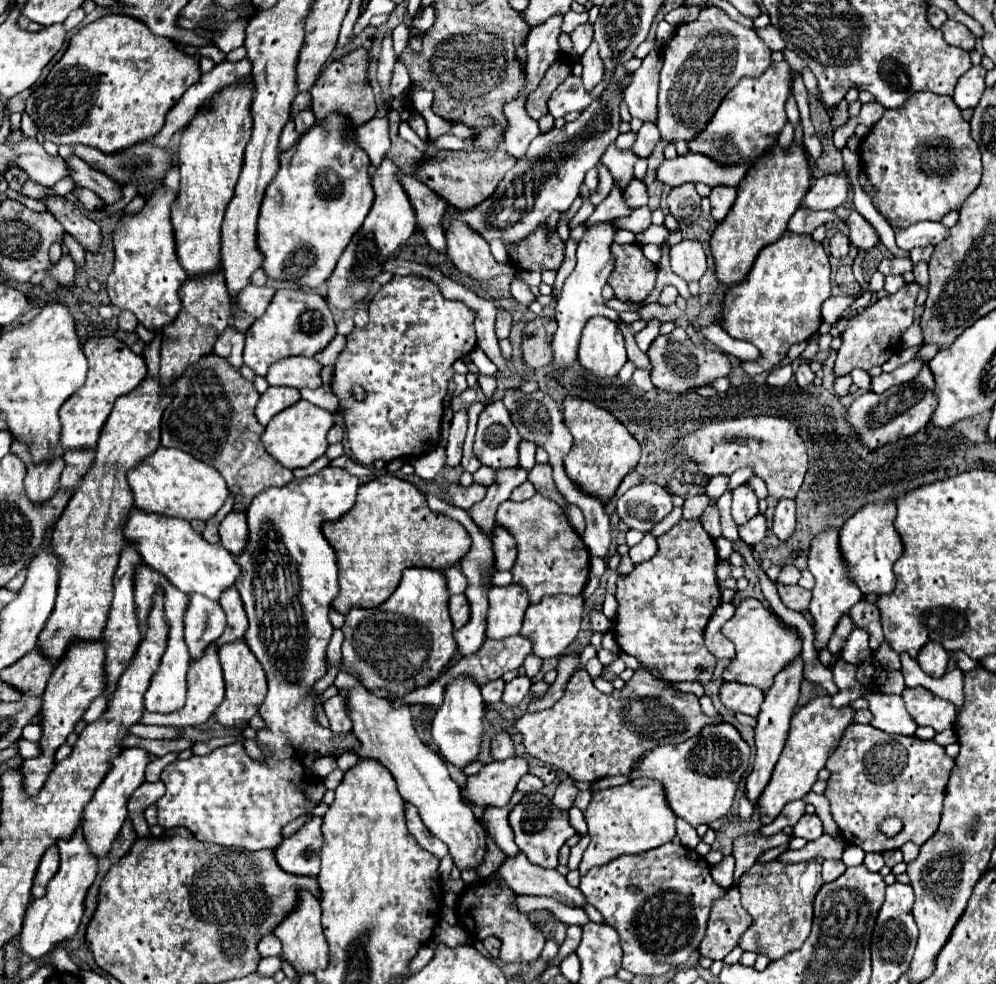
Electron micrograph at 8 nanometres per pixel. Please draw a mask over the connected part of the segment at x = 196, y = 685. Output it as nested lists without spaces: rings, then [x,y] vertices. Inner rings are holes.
[[[211,643],[199,659],[191,661],[189,671],[187,671],[187,685],[189,685],[187,703],[181,709],[181,713],[177,713],[177,715],[149,715],[149,713],[145,713],[141,723],[145,723],[145,725],[173,725],[173,727],[191,725],[191,727],[195,727],[195,725],[205,723],[213,715],[213,711],[217,709],[217,705],[223,701],[223,695],[225,695],[223,671],[221,671],[219,657],[217,657],[217,643]]]

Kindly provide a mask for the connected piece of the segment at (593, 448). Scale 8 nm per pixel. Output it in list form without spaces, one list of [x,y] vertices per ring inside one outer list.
[[[567,397],[563,403],[563,417],[573,435],[573,447],[565,457],[565,471],[569,479],[577,483],[577,487],[581,487],[583,493],[607,505],[609,499],[613,499],[623,477],[635,469],[641,457],[641,447],[637,439],[609,411],[593,405],[591,401]]]

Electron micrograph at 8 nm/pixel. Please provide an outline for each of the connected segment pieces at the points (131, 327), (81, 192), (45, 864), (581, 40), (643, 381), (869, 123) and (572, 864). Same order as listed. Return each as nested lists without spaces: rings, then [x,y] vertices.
[[[121,311],[117,321],[119,321],[119,329],[125,331],[125,333],[135,333],[137,331],[137,319],[133,317],[131,311]]]
[[[77,187],[75,191],[75,197],[79,199],[79,203],[87,209],[87,211],[97,211],[97,209],[103,209],[103,199],[97,195],[97,193],[93,193],[91,189],[83,189],[83,187]]]
[[[49,847],[49,851],[45,851],[41,863],[39,863],[39,869],[37,869],[37,875],[35,875],[35,881],[33,881],[33,897],[41,897],[45,895],[45,883],[49,883],[49,879],[57,873],[59,869],[59,851],[57,847]]]
[[[583,23],[579,25],[573,33],[571,33],[571,41],[573,41],[573,53],[571,59],[579,59],[583,55],[583,51],[589,47],[589,43],[593,41],[593,25],[591,23]]]
[[[637,369],[635,373],[633,373],[633,377],[631,377],[631,381],[635,383],[635,387],[639,389],[639,391],[651,391],[653,389],[653,383],[651,383],[651,379],[649,379],[649,375],[647,375],[647,371],[643,371],[643,369]]]
[[[871,101],[871,103],[865,103],[861,107],[861,113],[857,115],[857,121],[865,127],[873,127],[881,119],[883,113],[885,113],[885,107],[879,101]]]
[[[589,835],[581,836],[579,843],[571,849],[569,863],[567,863],[567,867],[569,867],[569,869],[577,869],[577,867],[579,867],[581,857],[583,857],[583,851],[587,849],[587,845],[589,845],[589,843],[591,843],[591,837],[589,837]]]

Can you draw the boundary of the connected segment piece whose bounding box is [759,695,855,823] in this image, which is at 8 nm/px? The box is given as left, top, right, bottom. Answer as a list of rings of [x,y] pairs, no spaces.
[[[831,695],[813,697],[807,705],[803,705],[791,717],[791,729],[787,735],[785,749],[773,769],[769,785],[765,787],[765,791],[761,793],[761,799],[759,799],[763,823],[771,823],[777,817],[777,813],[783,809],[785,803],[797,801],[811,791],[813,783],[817,781],[817,773],[825,767],[825,761],[837,749],[845,729],[853,723],[853,717],[855,717],[855,709],[851,705],[833,707]]]

